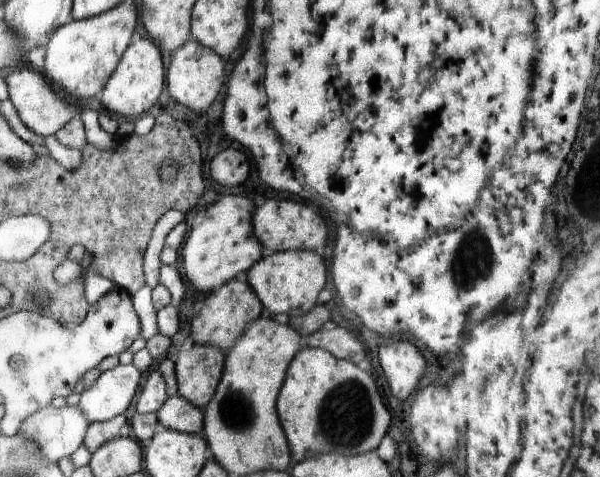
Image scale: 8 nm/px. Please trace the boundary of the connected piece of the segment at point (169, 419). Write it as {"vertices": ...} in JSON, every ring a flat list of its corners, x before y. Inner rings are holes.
{"vertices":[[178,394,169,396,156,414,160,428,202,435,205,416,203,413]]}

